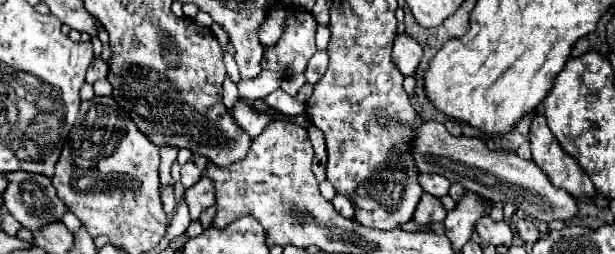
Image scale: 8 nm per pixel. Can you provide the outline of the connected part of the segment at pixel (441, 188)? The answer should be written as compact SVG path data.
M420 174L418 182L420 182L424 192L428 192L428 194L432 194L436 198L446 196L448 188L450 188L450 182L444 176L440 176L440 174Z

